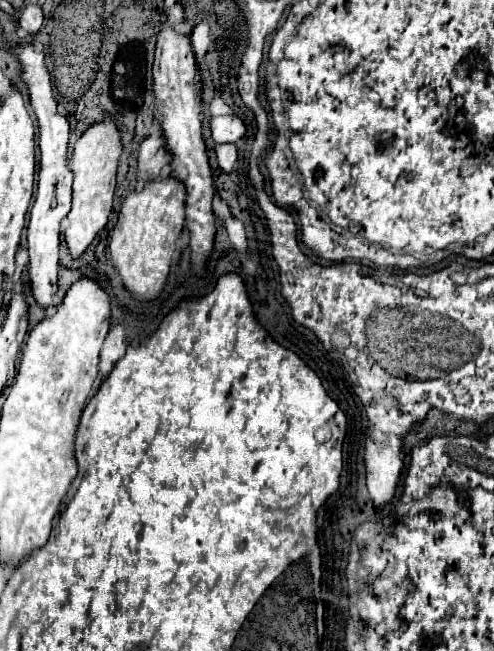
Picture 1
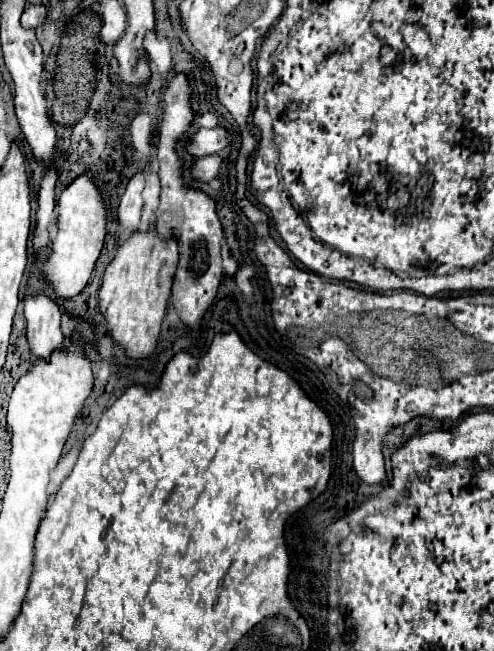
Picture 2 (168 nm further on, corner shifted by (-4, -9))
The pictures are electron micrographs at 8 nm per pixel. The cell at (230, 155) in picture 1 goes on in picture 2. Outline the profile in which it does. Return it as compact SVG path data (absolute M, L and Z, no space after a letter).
M207 155L207 157L195 159L193 165L191 165L191 177L207 183L207 181L217 177L219 167L221 167L221 157L219 155Z

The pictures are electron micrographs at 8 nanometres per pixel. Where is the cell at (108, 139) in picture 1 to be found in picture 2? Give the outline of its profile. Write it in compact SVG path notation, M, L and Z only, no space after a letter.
M77 177L59 197L57 203L57 237L51 241L51 253L41 267L41 277L51 285L57 299L79 295L89 283L95 261L103 249L107 209L99 189L89 177Z

